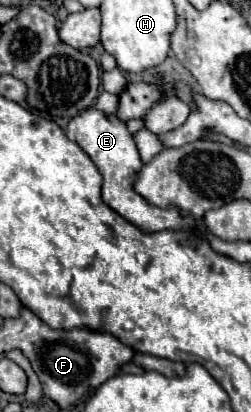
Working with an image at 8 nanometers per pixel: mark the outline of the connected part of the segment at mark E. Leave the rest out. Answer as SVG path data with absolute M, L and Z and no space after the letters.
M89 108L75 116L67 126L67 138L77 142L93 160L97 170L103 176L103 202L111 206L117 214L121 214L131 224L139 226L143 232L159 232L159 230L191 230L195 226L195 218L181 216L175 208L157 208L145 202L141 198L133 184L137 180L137 172L143 168L143 162L139 158L139 150L135 146L135 140L131 132L127 130L125 122L117 120L113 114L105 114L97 108Z

